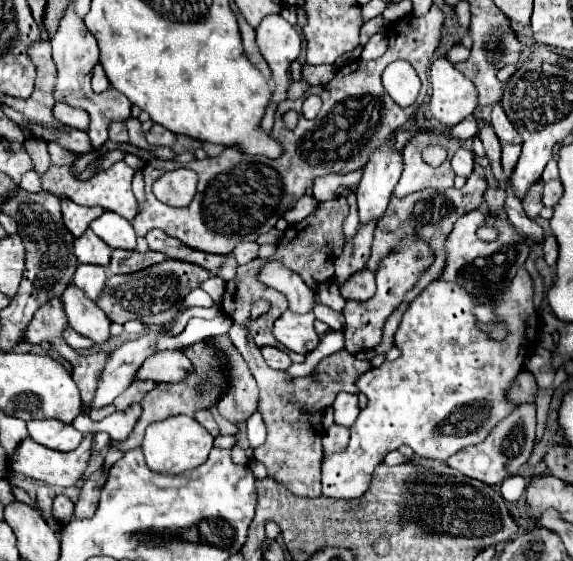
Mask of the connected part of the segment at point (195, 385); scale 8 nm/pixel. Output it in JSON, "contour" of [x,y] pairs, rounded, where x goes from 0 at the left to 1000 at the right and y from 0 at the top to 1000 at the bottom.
{"contour":[[[347,608],[333,619],[323,619],[319,626],[337,643],[340,661],[326,676],[319,676],[316,683],[277,683],[264,701],[253,704],[253,711],[246,715],[250,736],[236,758],[236,765],[243,765],[243,772],[250,772],[260,754],[284,750],[284,747],[312,740],[312,736],[337,740],[344,729],[361,729],[365,722],[379,718],[379,711],[386,708],[386,701],[393,693],[393,672],[389,672],[389,647],[379,636],[379,629],[368,619],[361,619],[354,608]]]}

